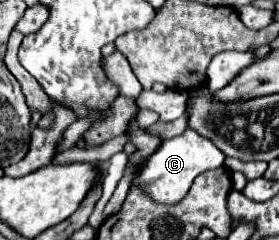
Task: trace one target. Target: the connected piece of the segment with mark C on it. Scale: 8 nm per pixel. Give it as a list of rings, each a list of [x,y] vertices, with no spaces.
[[[186,129],[180,137],[162,141],[162,145],[138,167],[132,185],[142,189],[148,197],[152,197],[154,203],[176,205],[180,203],[180,199],[186,197],[196,175],[208,169],[222,167],[222,163],[224,163],[224,153],[220,153],[220,149],[212,145],[212,141],[200,137],[198,133],[192,133],[192,129]]]

